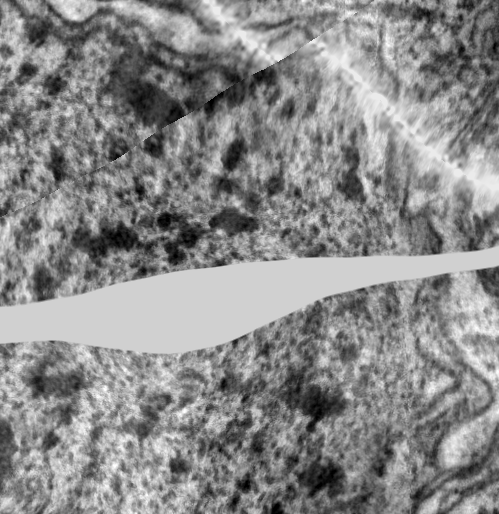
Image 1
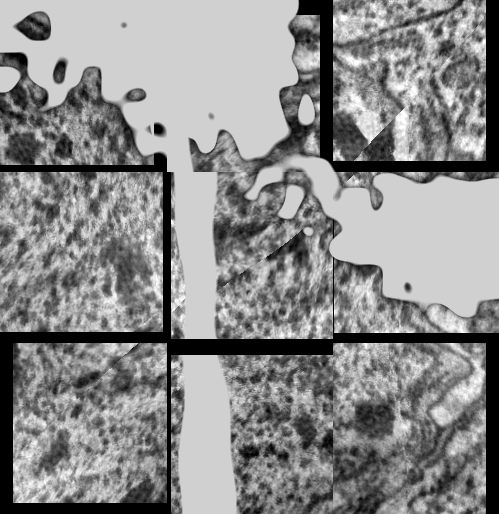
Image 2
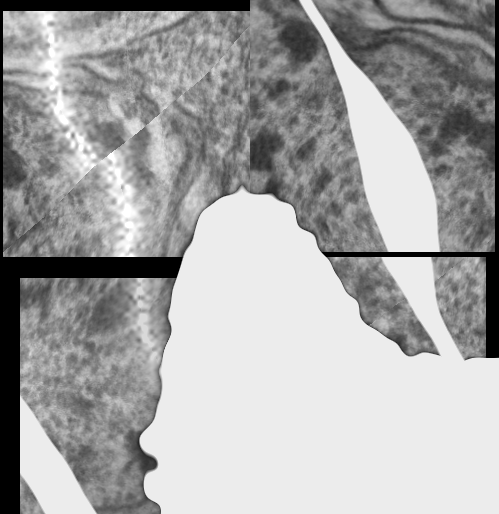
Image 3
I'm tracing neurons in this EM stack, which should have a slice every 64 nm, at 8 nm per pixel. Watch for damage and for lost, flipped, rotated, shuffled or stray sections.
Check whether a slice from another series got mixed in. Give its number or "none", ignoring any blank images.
none

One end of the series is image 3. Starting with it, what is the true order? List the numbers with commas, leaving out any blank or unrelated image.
3, 2, 1

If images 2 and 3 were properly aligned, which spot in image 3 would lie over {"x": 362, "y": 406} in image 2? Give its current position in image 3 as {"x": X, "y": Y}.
{"x": 133, "y": 435}

